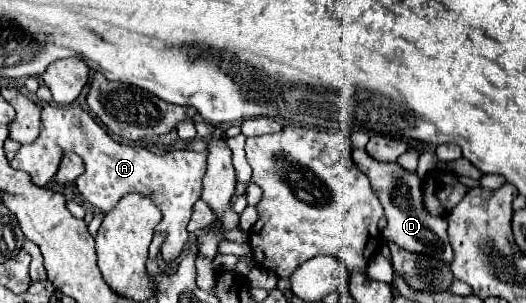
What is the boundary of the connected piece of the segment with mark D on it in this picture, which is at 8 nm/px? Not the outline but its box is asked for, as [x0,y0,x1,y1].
[353,149,453,263]

